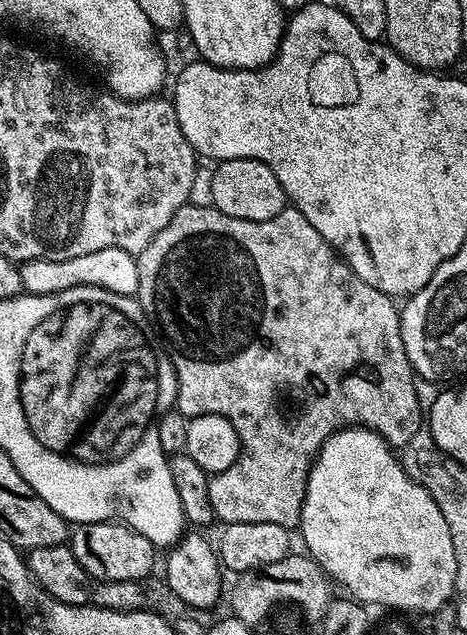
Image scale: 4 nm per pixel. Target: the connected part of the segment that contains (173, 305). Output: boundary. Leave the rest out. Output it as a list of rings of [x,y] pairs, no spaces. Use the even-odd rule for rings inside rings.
[[[189,204],[182,206],[176,216],[172,216],[172,220],[168,220],[168,224],[164,228],[160,228],[160,232],[156,232],[156,236],[152,240],[152,244],[148,244],[148,248],[144,248],[144,252],[136,255],[138,259],[138,271],[140,272],[140,284],[138,285],[138,293],[136,295],[138,303],[142,306],[147,318],[150,319],[153,329],[160,335],[166,343],[164,349],[170,355],[170,363],[174,365],[174,371],[178,377],[178,400],[176,408],[182,413],[186,419],[195,418],[196,416],[204,416],[205,414],[215,414],[216,416],[224,416],[232,424],[232,428],[236,428],[236,436],[240,436],[240,444],[242,451],[237,460],[232,464],[232,468],[228,468],[224,472],[213,475],[208,484],[208,500],[212,504],[212,512],[215,519],[219,523],[229,524],[231,522],[239,522],[240,524],[280,524],[287,528],[294,528],[302,521],[302,505],[304,504],[304,496],[306,495],[306,481],[310,475],[310,469],[314,466],[314,459],[318,453],[322,451],[322,446],[328,439],[334,435],[337,430],[345,430],[347,428],[365,428],[367,430],[376,431],[382,439],[392,448],[401,448],[408,444],[408,440],[416,435],[416,432],[424,426],[424,405],[417,399],[415,385],[413,380],[415,377],[414,370],[410,367],[408,356],[404,352],[404,340],[402,339],[402,319],[400,317],[399,307],[396,305],[395,299],[390,295],[380,292],[376,288],[372,288],[372,284],[368,284],[364,280],[360,280],[360,276],[356,276],[356,272],[351,266],[342,259],[338,251],[332,249],[324,240],[324,236],[320,236],[320,232],[316,232],[316,228],[312,228],[312,224],[308,224],[308,220],[304,215],[296,209],[287,208],[280,211],[276,216],[272,216],[272,220],[236,220],[236,216],[224,216],[224,212],[220,212],[215,206],[191,206]]]

